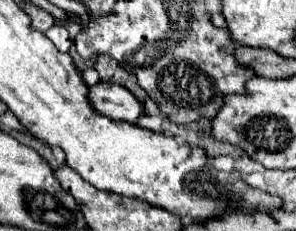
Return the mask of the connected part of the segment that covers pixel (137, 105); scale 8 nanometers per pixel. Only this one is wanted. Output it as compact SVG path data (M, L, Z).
M111 82L89 86L89 102L95 112L111 120L137 122L137 118L143 114L143 104L133 94L129 94L129 90Z

